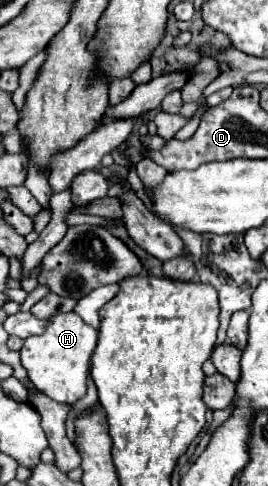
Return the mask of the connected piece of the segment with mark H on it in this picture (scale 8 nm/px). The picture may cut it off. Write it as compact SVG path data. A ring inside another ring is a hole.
M59 312L47 318L43 334L29 336L21 348L21 364L29 380L49 398L65 404L75 404L87 392L89 358L97 344L97 330L81 320L75 312Z

